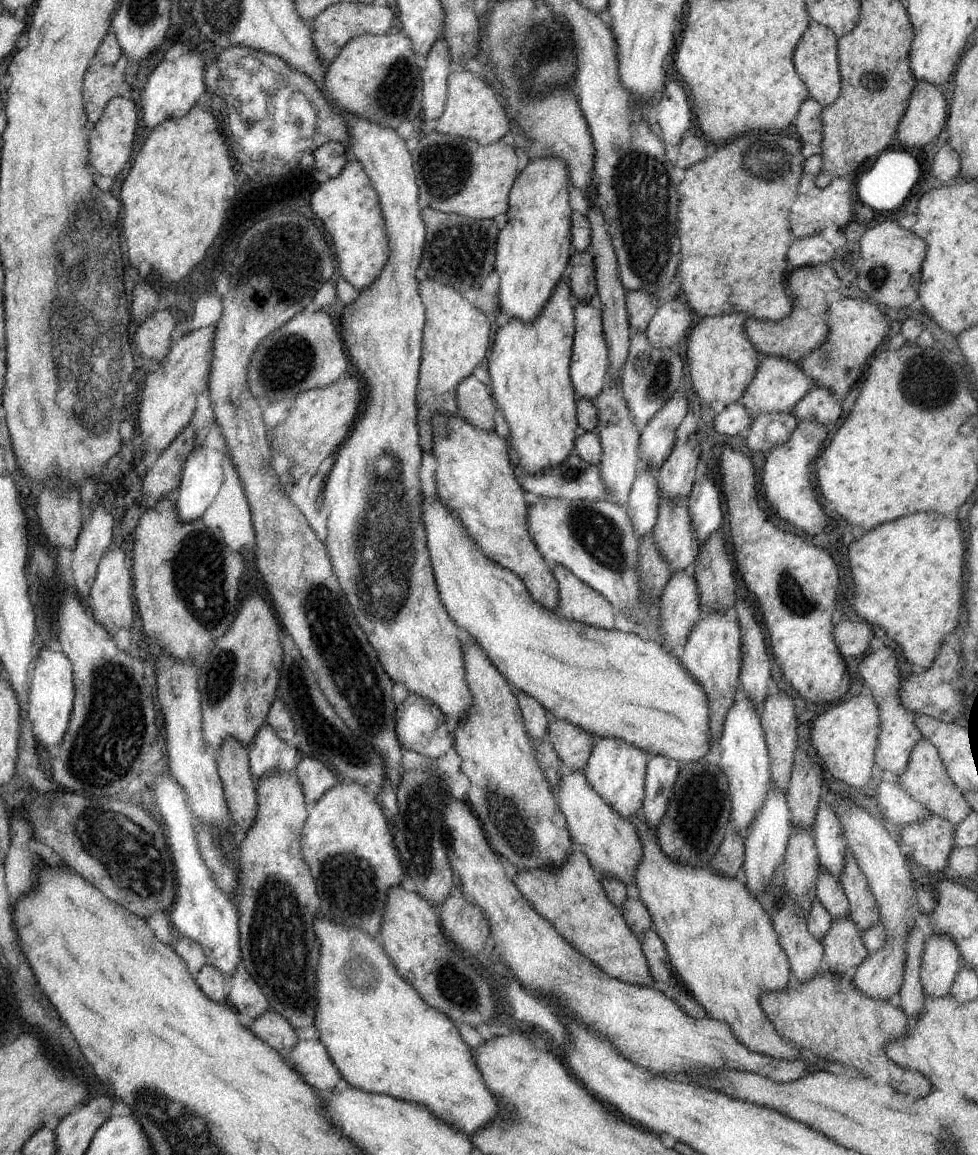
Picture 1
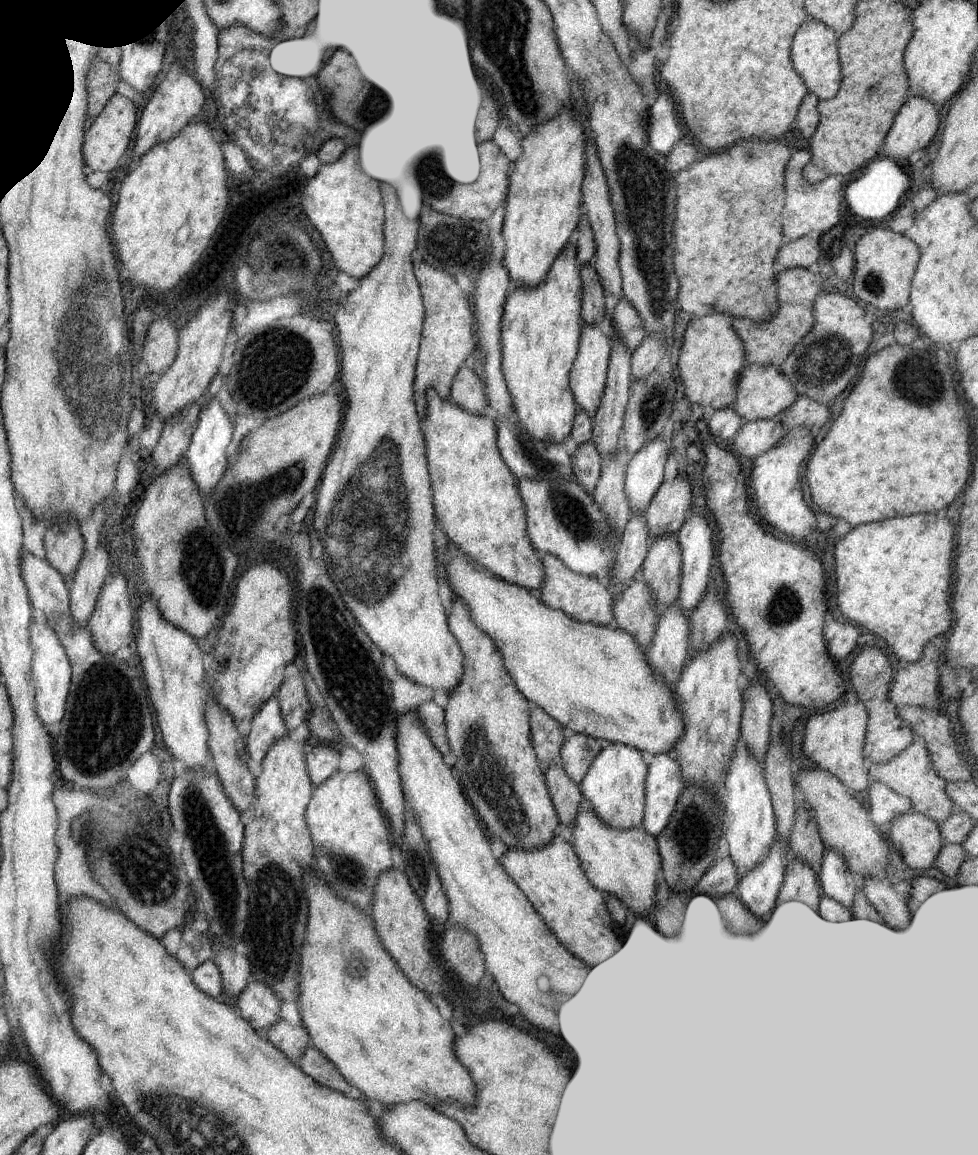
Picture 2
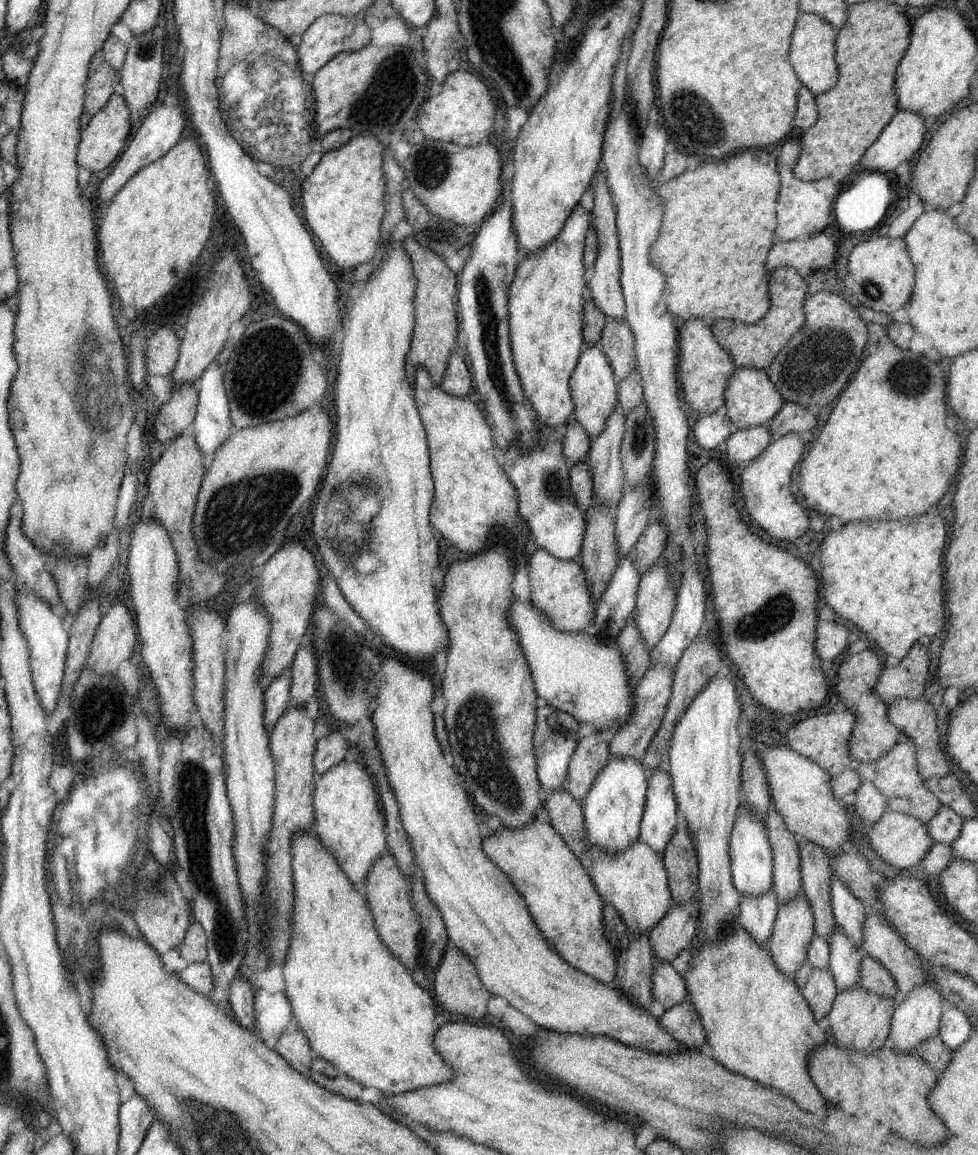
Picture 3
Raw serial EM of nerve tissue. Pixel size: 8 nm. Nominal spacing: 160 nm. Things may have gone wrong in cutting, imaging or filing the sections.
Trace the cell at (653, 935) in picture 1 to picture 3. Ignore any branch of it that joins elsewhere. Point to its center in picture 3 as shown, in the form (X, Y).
(669, 989)

